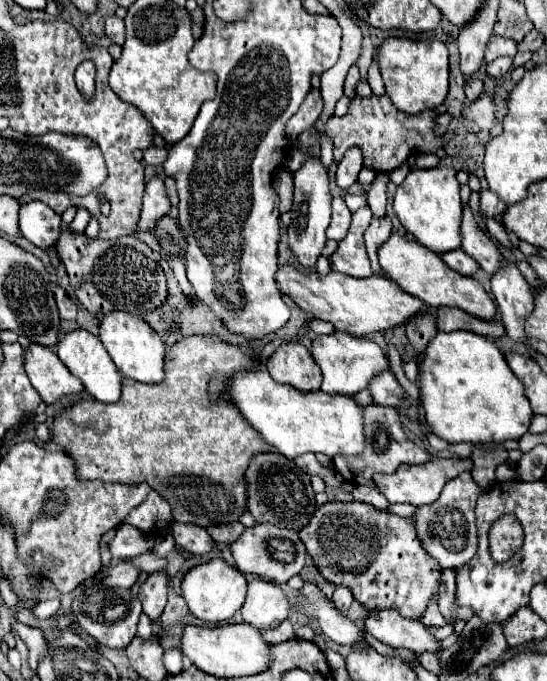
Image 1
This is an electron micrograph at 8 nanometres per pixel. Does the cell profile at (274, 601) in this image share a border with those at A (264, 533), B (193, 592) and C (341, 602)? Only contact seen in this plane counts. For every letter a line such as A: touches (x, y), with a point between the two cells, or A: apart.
A: touches (267, 580)
B: touches (245, 594)
C: apart

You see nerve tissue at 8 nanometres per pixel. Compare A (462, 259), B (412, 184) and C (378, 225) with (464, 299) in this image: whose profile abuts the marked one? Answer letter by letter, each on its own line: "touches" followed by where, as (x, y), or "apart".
A: touches (454, 269)
B: touches (426, 247)
C: touches (377, 255)

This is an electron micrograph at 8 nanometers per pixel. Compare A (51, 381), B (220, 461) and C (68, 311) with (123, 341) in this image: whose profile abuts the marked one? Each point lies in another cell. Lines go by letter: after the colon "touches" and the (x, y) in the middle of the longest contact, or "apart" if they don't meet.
A: apart
B: touches (152, 383)
C: apart

